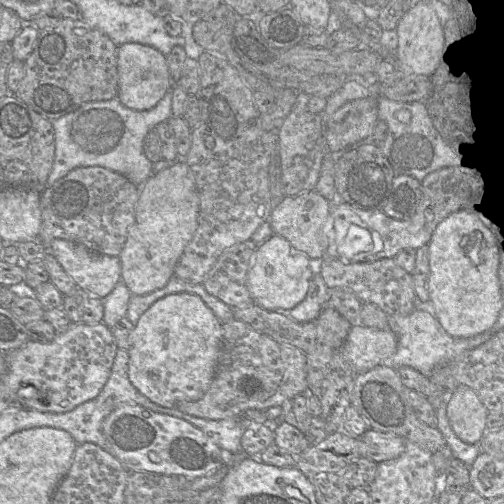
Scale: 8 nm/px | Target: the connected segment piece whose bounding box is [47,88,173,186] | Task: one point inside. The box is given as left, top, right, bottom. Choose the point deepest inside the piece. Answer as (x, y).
(106, 133)

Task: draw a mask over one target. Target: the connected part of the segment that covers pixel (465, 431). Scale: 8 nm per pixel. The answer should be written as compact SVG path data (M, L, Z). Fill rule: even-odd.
M460 385L447 397L446 414L453 433L466 444L478 444L485 434L488 410L470 387Z

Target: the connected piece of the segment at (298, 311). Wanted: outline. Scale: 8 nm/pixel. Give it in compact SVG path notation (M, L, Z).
M320 272L314 274L310 280L308 292L298 305L287 314L296 322L307 323L315 320L323 307L327 304L329 290Z

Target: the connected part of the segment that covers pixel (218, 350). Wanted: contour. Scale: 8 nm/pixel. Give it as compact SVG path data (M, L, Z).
M173 293L158 299L142 314L129 336L130 382L150 401L165 408L198 401L212 384L222 359L222 326L194 293Z

